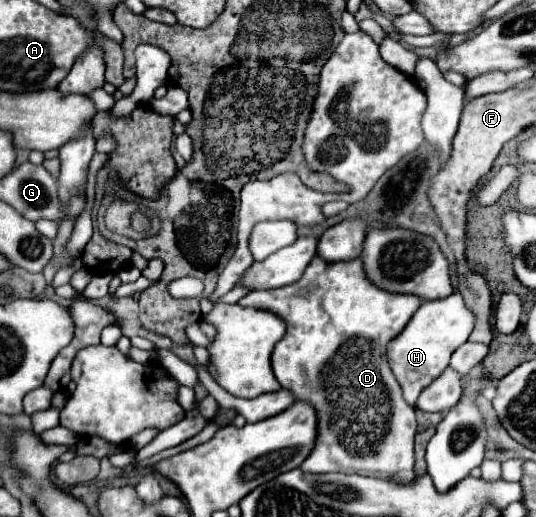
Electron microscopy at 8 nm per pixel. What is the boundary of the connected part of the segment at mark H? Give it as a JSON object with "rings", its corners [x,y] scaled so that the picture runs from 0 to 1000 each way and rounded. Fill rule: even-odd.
{"rings":[[[840,569],[836,576],[791,584],[772,603],[765,623],[750,638],[750,646],[743,646],[743,654],[731,654],[724,662],[720,689],[724,689],[728,712],[731,712],[743,743],[750,747],[754,770],[765,785],[772,785],[784,758],[795,747],[802,747],[802,739],[810,739],[810,731],[817,731],[817,723],[825,723],[825,716],[832,716],[843,681],[873,658],[881,634],[884,634],[884,611],[866,592],[862,573]]]}

